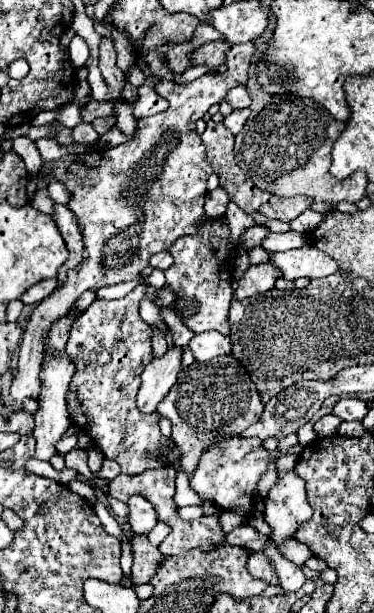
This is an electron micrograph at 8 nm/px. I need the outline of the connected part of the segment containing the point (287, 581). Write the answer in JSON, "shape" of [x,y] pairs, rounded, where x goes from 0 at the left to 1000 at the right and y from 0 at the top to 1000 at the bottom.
{"shape":[[[717,889],[706,896],[706,902],[727,912],[738,931],[743,931],[743,941],[749,941],[749,954],[765,961],[765,964],[797,964],[813,951],[818,951],[818,941],[807,935],[807,928],[797,922],[786,922],[781,915],[759,912],[743,899],[738,899],[738,889]]]}

